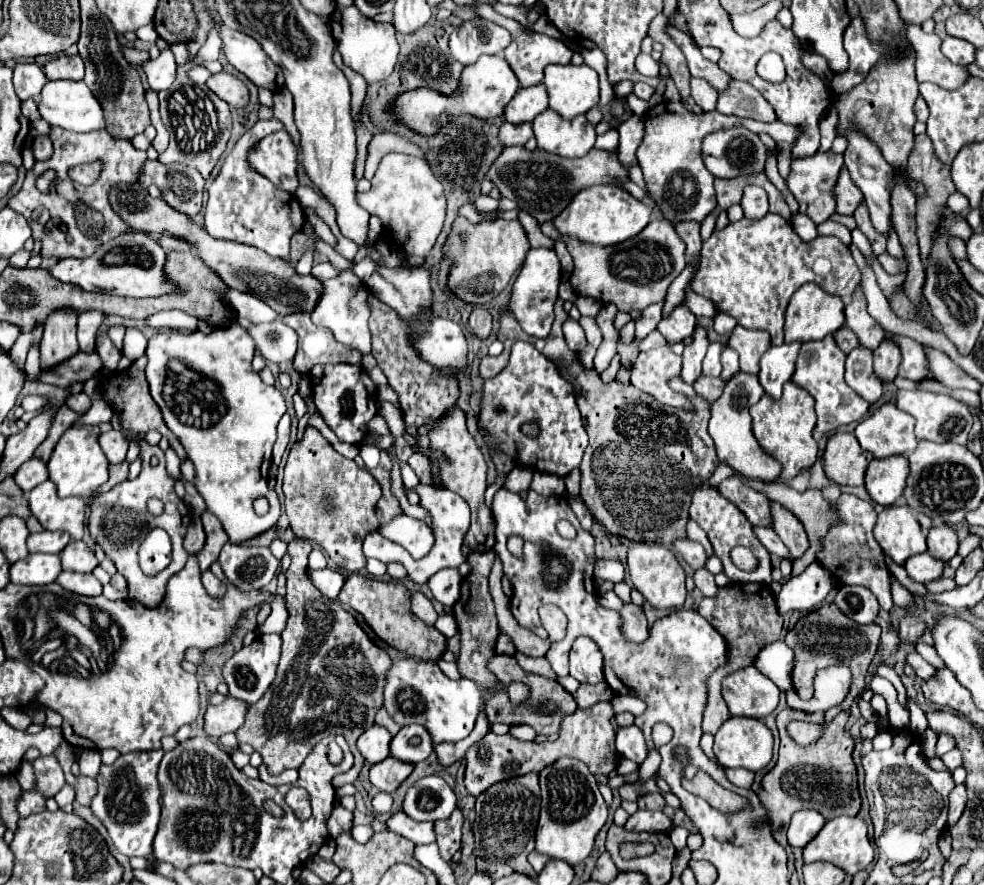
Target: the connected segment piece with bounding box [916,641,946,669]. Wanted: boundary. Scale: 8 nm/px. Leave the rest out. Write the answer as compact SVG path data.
M920 641L918 645L916 645L916 651L930 663L930 665L934 665L936 669L944 669L946 667L946 663L944 661L940 661L940 655L936 653L936 649L932 647L932 645L928 645L928 643L924 643L924 641Z

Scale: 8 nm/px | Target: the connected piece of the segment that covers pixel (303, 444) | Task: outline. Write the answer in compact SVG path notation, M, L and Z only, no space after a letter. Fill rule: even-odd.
M312 425L306 427L300 443L294 443L284 467L284 509L290 529L296 537L308 539L322 547L334 565L342 571L354 573L366 565L362 541L368 533L376 531L376 501L382 491L378 481L358 469L358 465L342 457L330 441Z

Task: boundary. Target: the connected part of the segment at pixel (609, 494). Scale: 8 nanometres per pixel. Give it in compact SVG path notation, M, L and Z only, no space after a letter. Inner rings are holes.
M562 299L556 301L556 319L546 339L526 337L518 321L514 321L514 317L510 317L506 311L498 331L498 339L504 343L504 351L498 357L482 357L480 377L490 379L506 367L514 341L526 339L534 343L542 355L560 367L558 371L562 377L574 385L576 403L590 435L590 445L586 447L584 459L580 463L580 497L592 511L594 519L600 521L612 535L626 537L630 541L670 545L674 539L686 537L692 493L700 487L700 483L710 479L718 465L716 447L708 435L710 407L706 407L694 389L682 383L680 377L676 377L670 385L690 399L692 411L662 405L652 395L636 389L632 383L622 383L618 379L604 383L596 369L584 367L578 355L568 349L562 335L562 323L566 321L562 303Z

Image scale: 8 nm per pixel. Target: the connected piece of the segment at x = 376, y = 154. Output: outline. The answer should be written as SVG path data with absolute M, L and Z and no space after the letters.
M376 133L368 145L368 159L366 159L366 171L364 171L366 179L374 177L374 171L378 169L380 159L388 153L408 153L414 157L424 157L424 153L404 137L394 133Z

